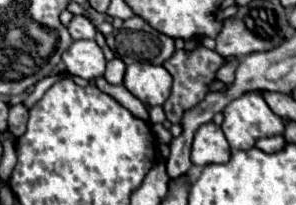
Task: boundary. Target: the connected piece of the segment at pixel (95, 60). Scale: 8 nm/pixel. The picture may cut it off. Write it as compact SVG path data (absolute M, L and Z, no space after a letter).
M73 41L71 49L67 49L63 53L63 63L65 63L69 73L73 73L73 75L77 75L81 79L87 79L87 81L97 79L97 77L101 77L105 73L105 55L103 55L101 47L95 41Z

